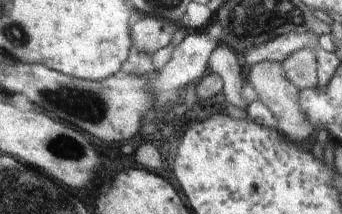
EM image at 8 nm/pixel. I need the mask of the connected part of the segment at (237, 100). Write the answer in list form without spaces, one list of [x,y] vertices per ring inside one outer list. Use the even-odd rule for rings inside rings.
[[[226,46],[216,48],[210,62],[214,74],[225,82],[226,100],[248,112],[251,103],[244,99],[243,64],[242,57]]]

